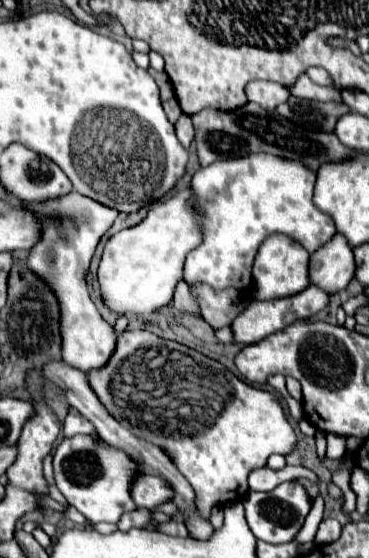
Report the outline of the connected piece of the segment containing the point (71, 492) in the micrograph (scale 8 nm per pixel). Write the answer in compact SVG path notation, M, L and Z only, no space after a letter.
M91 436L65 438L53 454L53 472L55 472L55 484L57 484L59 492L67 498L69 506L75 506L91 522L113 522L115 524L123 512L137 508L133 504L133 500L129 498L129 474L127 474L129 470L139 472L139 466L123 450L117 450L103 442L97 442Z

